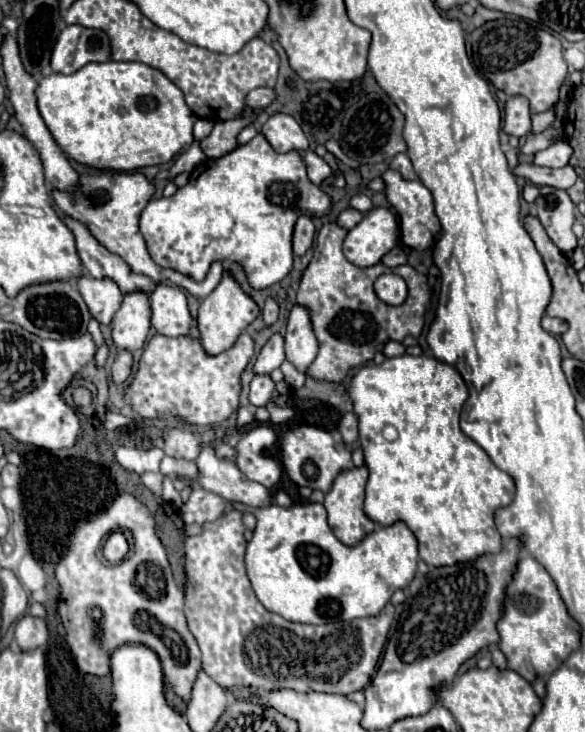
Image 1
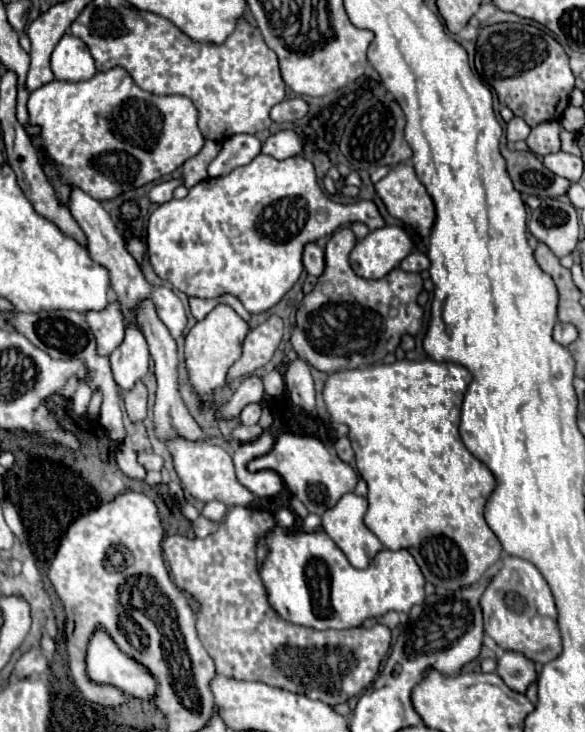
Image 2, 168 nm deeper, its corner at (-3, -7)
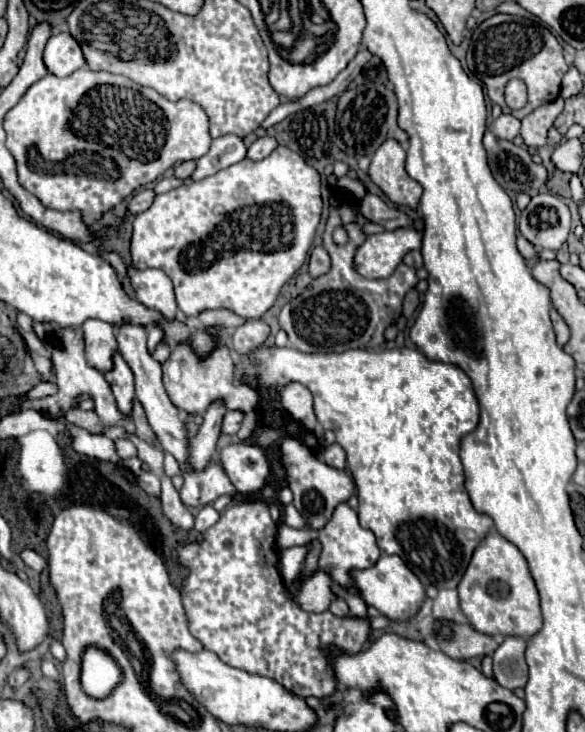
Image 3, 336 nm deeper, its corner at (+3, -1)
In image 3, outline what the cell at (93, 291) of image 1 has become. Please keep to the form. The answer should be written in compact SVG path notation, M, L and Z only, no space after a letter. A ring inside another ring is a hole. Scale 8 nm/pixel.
M89 320L83 324L83 332L85 332L87 364L103 374L109 372L113 368L113 354L117 352L113 326L101 320Z

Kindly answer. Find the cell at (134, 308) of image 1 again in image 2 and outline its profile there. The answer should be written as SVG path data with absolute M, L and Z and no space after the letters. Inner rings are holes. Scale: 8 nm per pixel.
M127 324L123 342L109 354L111 370L115 382L127 390L147 374L151 356L147 348L147 340L137 324Z

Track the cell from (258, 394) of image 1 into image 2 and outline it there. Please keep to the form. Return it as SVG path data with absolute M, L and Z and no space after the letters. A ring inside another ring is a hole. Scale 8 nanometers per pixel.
M255 402L255 404L247 404L243 410L241 410L241 422L243 424L257 424L259 418L261 418L261 404Z

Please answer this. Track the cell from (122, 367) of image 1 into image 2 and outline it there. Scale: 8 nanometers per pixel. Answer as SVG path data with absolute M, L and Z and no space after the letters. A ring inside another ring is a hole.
M141 380L135 382L131 390L123 390L121 398L125 402L125 410L131 420L143 420L147 412L147 388Z

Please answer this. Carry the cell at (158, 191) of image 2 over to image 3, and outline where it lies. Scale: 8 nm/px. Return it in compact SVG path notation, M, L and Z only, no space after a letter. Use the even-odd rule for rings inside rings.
M145 188L145 190L137 192L137 194L131 198L129 206L127 206L127 208L129 208L129 214L141 214L141 212L149 210L149 206L153 204L153 198L155 198L155 194L153 194L151 188Z

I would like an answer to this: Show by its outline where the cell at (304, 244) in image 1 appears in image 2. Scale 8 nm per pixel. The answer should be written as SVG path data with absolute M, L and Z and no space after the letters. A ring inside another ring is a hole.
M309 242L305 246L305 250L303 250L303 266L313 276L319 276L323 272L323 250L315 242Z

